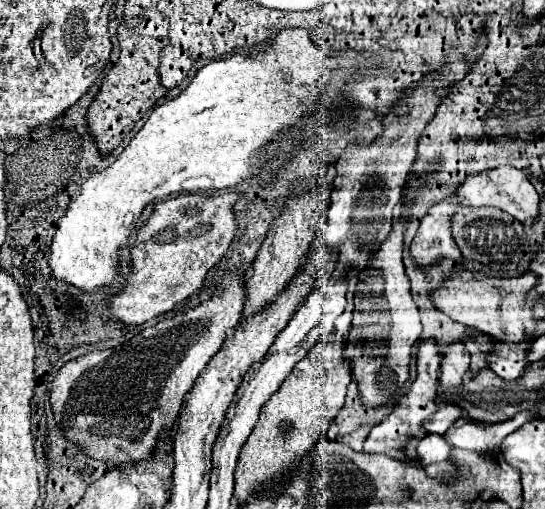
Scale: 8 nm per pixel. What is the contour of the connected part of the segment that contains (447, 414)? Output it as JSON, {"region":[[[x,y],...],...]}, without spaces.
{"region":[[[441,404],[435,414],[431,414],[423,422],[425,434],[443,434],[457,418],[461,416],[461,408],[455,404]]]}

